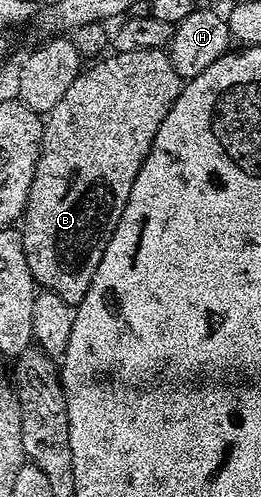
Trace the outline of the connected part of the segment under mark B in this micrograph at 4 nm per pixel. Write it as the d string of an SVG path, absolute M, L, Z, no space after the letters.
M160 48L113 52L109 54L106 60L103 59L90 63L88 67L80 71L71 86L68 87L63 98L44 117L41 129L41 153L37 159L31 190L25 203L23 223L19 228L23 238L23 250L27 254L27 266L31 266L31 274L34 281L42 289L59 294L59 298L63 298L63 302L74 306L85 297L87 286L91 286L91 278L95 278L95 270L99 270L99 262L103 258L103 250L107 250L107 242L111 242L111 234L115 234L115 230L119 226L119 218L123 214L123 206L127 206L127 198L131 198L131 186L135 186L135 178L155 142L155 134L159 134L159 126L163 126L163 118L167 118L171 106L175 106L175 98L179 98L183 87L183 79L176 72L175 66L169 61L168 51Z

